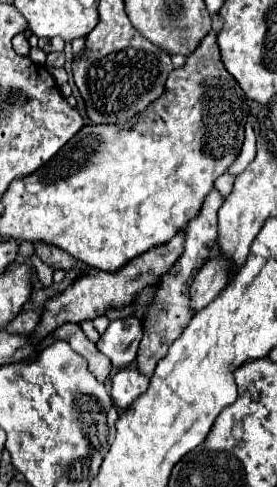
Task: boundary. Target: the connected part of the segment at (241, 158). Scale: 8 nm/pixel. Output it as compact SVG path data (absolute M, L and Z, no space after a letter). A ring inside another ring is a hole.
M251 124L245 126L245 140L243 140L243 146L241 146L241 152L239 156L235 158L235 162L229 166L229 172L233 176L237 176L239 172L243 172L243 168L247 168L247 164L255 158L255 134L253 134L253 128Z

